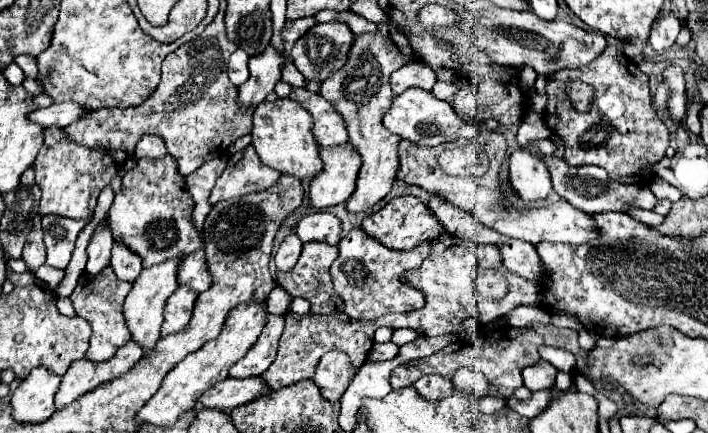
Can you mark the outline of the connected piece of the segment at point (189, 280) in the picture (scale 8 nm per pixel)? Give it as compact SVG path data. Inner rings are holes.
M197 250L179 262L177 282L181 286L193 288L195 292L205 292L211 286L211 274L207 272L203 250Z

